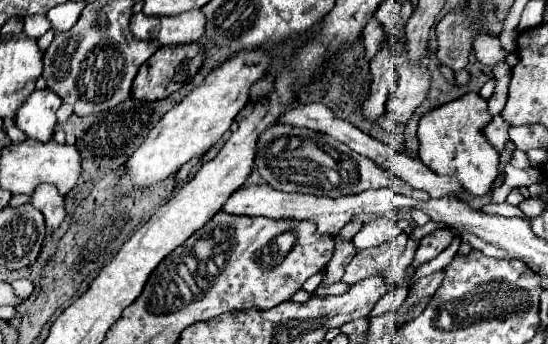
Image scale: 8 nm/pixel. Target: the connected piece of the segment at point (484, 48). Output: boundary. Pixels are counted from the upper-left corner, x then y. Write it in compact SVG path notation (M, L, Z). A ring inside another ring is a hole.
M480 36L480 40L474 40L474 54L484 66L490 68L506 62L508 58L508 52L500 46L500 40L492 40L492 36Z

